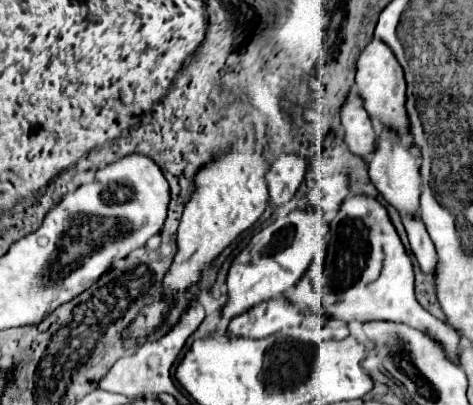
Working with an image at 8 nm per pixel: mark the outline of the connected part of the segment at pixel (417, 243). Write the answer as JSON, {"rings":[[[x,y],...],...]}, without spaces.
{"rings":[[[402,216],[402,224],[406,226],[408,232],[408,240],[410,240],[410,248],[416,256],[416,260],[420,262],[422,272],[426,274],[434,274],[434,266],[436,266],[436,252],[434,252],[434,244],[426,232],[426,226],[420,218],[414,216]]]}

